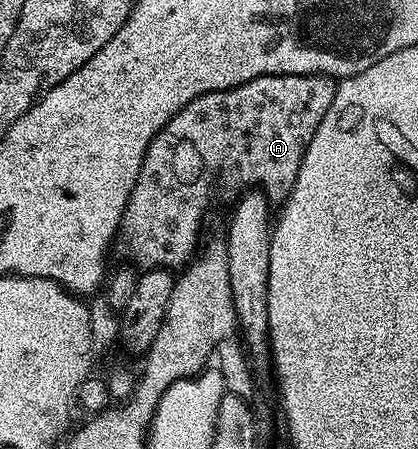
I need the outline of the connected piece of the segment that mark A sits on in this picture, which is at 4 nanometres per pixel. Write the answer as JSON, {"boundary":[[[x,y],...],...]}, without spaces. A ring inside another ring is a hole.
{"boundary":[[[262,75],[227,91],[210,91],[189,101],[189,105],[181,108],[153,137],[125,205],[121,243],[123,239],[131,254],[130,262],[143,269],[186,267],[200,246],[203,214],[218,179],[227,187],[258,189],[271,201],[286,199],[297,181],[305,149],[309,149],[313,133],[317,133],[321,117],[325,117],[329,105],[333,105],[336,86],[336,80],[326,75]]]}

